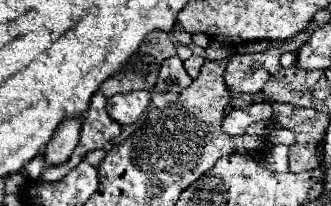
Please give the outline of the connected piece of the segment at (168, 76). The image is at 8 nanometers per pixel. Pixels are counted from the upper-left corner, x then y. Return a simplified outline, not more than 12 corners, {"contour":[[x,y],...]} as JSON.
{"contour":[[178,56],[162,62],[158,90],[178,94],[192,84]]}

